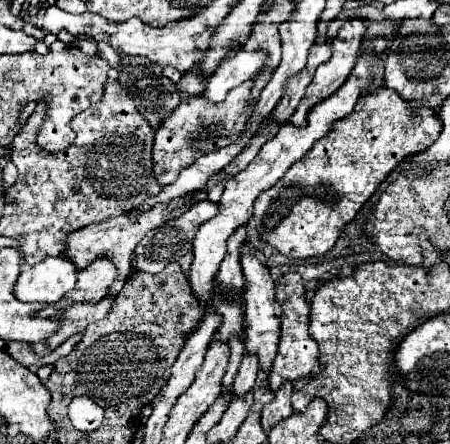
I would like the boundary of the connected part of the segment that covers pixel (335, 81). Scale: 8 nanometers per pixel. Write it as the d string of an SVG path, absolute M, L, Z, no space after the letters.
M349 19L349 21L343 21L343 27L339 29L339 33L337 33L337 37L333 37L331 39L331 49L333 49L333 55L331 55L331 59L329 61L325 61L325 63L321 63L319 67L317 67L317 71L315 71L315 77L313 77L313 81L309 83L309 87L307 87L307 91L305 91L305 101L301 99L301 103L299 103L299 107L295 109L295 113L293 113L293 117L289 119L289 123L293 123L293 125L305 125L305 119L307 119L307 111L313 107L313 103L319 103L319 101L323 101L325 97L329 97L329 95L333 95L343 83L345 83L345 79L349 77L349 73L351 73L351 69L355 67L355 63L357 63L357 55L359 55L359 49L361 49L361 43L363 43L363 37L365 37L365 19Z

